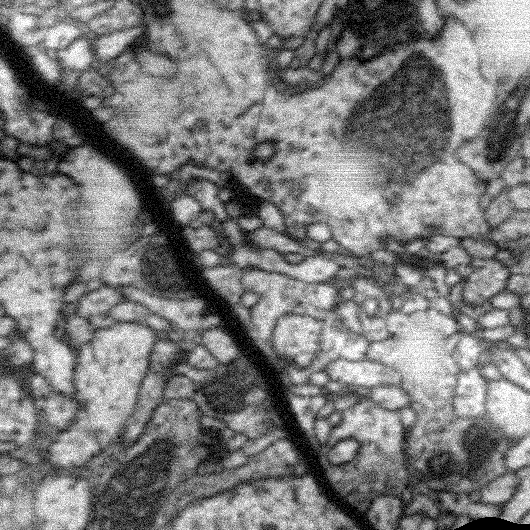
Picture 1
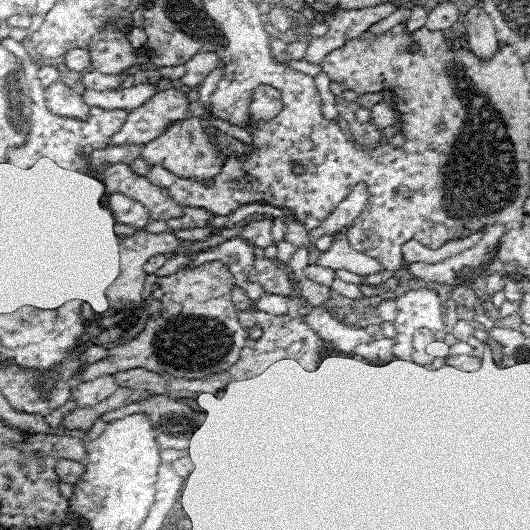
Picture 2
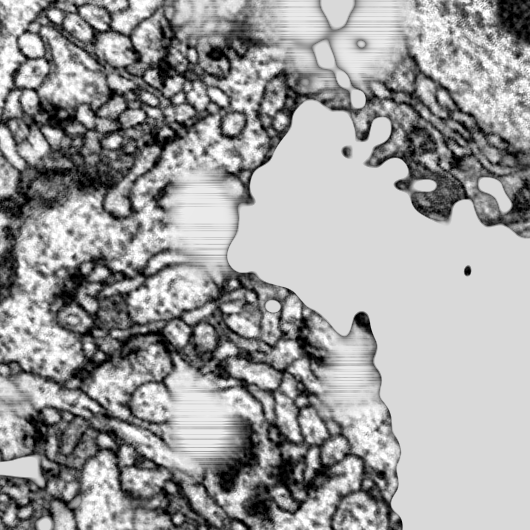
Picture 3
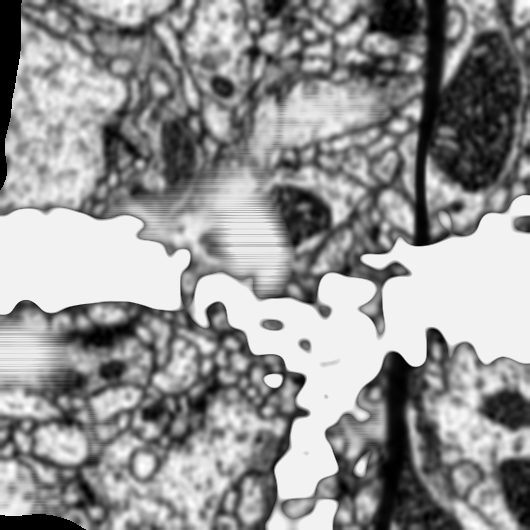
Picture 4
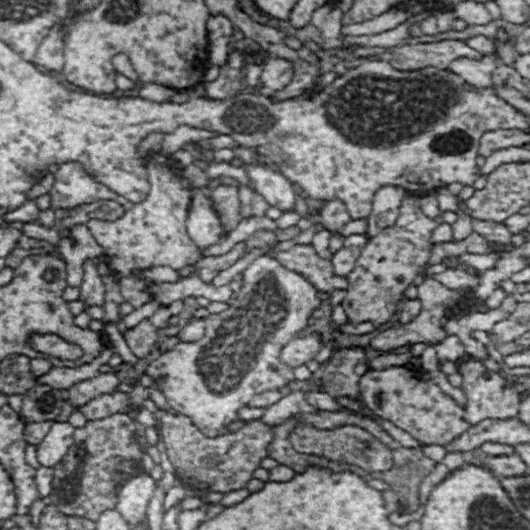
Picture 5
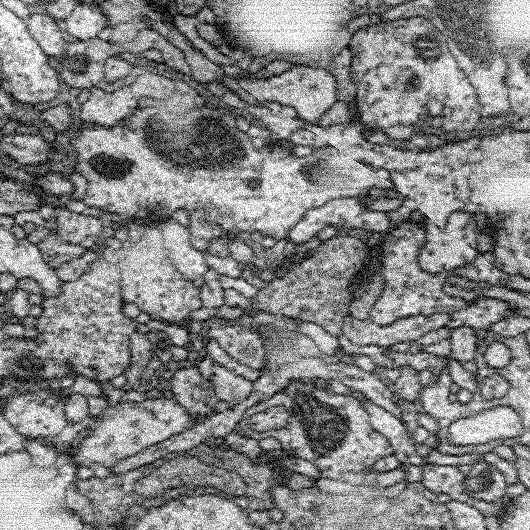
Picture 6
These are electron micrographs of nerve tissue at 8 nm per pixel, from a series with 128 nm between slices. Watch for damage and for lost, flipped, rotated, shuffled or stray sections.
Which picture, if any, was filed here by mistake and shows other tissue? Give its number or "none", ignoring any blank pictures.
none

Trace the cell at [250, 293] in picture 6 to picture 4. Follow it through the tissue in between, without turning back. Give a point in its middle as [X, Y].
[398, 125]

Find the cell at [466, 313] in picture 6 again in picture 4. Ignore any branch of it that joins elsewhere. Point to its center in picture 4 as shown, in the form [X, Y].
[285, 400]

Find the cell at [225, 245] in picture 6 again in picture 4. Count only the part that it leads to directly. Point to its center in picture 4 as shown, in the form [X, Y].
[383, 168]

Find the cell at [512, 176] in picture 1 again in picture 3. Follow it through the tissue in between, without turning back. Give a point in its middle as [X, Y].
[13, 107]

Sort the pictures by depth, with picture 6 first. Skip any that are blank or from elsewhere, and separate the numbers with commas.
6, 5, 4, 3, 2, 1

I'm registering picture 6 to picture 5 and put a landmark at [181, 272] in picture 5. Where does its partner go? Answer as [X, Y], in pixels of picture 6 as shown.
[371, 335]

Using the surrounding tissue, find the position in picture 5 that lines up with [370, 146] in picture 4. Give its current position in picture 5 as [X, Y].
[348, 240]

